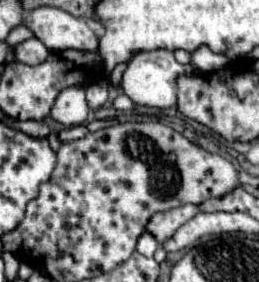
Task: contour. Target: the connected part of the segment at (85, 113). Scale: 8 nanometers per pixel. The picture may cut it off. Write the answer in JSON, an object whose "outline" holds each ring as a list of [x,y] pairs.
{"outline":[[[65,88],[53,108],[51,108],[51,116],[53,120],[57,120],[63,126],[79,126],[83,124],[89,116],[89,106],[85,100],[85,90],[83,88]]]}

